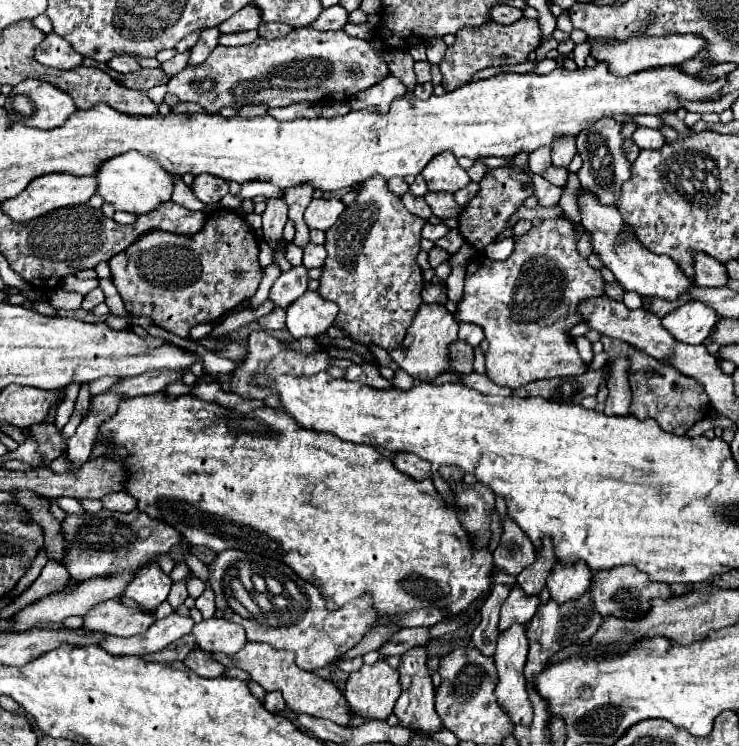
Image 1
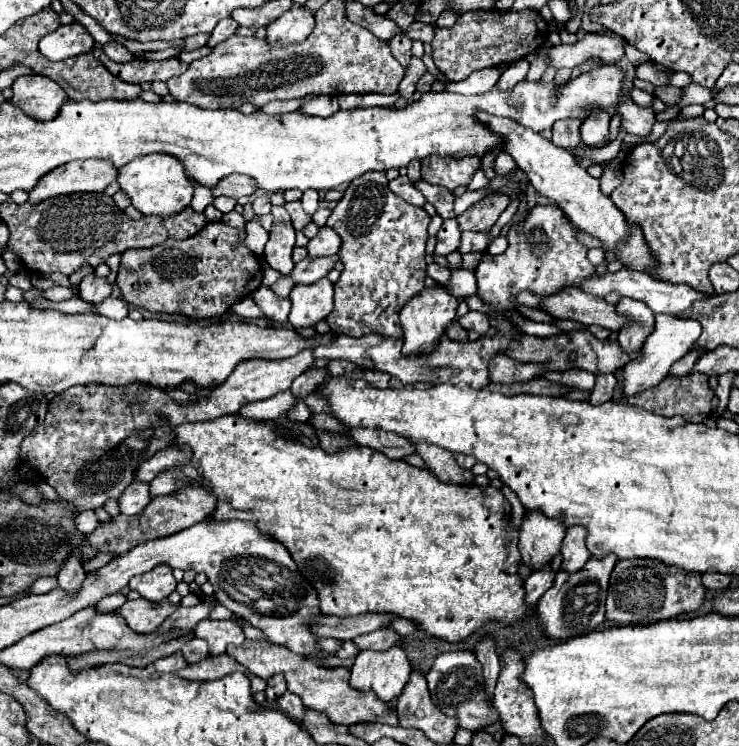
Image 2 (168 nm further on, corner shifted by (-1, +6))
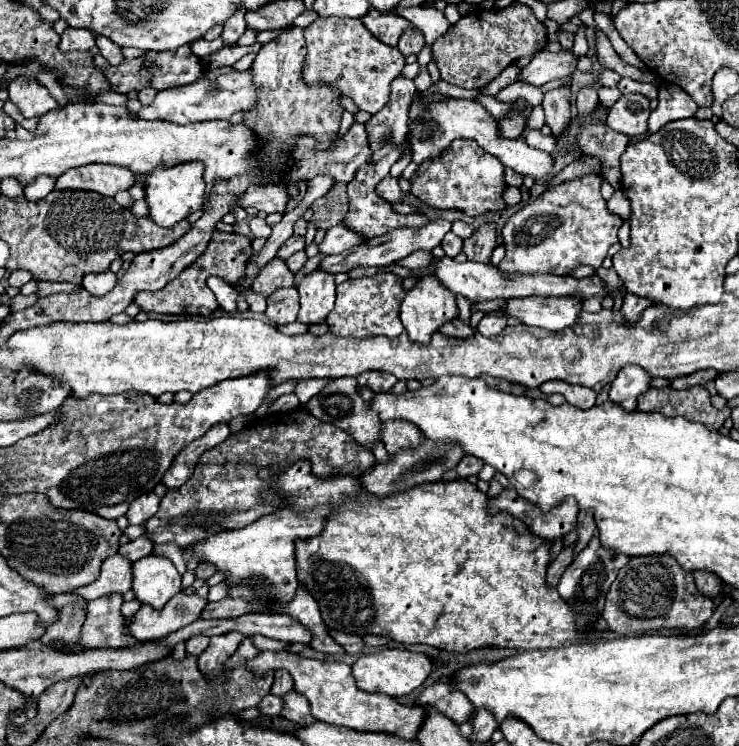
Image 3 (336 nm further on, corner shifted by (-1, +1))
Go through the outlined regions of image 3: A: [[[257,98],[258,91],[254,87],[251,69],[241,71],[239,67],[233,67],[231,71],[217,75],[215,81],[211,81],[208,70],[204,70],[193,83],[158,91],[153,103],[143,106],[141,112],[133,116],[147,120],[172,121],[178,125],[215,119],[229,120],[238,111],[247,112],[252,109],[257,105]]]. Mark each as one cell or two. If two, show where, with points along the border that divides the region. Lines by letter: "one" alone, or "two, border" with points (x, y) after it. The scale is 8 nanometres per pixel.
A: one

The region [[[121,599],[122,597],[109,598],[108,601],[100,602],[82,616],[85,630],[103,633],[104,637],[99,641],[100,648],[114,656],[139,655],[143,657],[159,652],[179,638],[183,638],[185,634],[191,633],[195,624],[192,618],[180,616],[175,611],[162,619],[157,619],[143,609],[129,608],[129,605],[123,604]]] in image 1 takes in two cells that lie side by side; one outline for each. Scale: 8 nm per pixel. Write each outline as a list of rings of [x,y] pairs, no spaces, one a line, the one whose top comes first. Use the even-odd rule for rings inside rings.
[[[122,597],[109,598],[108,601],[100,602],[99,605],[92,607],[87,614],[82,616],[85,630],[101,632],[104,636],[128,637],[143,634],[157,619],[150,613],[147,614],[143,609],[135,610],[131,607],[129,608],[129,605],[123,604],[121,599]]]
[[[177,612],[156,619],[143,634],[128,637],[107,635],[99,641],[100,648],[114,656],[145,656],[159,652],[192,631],[195,622]]]

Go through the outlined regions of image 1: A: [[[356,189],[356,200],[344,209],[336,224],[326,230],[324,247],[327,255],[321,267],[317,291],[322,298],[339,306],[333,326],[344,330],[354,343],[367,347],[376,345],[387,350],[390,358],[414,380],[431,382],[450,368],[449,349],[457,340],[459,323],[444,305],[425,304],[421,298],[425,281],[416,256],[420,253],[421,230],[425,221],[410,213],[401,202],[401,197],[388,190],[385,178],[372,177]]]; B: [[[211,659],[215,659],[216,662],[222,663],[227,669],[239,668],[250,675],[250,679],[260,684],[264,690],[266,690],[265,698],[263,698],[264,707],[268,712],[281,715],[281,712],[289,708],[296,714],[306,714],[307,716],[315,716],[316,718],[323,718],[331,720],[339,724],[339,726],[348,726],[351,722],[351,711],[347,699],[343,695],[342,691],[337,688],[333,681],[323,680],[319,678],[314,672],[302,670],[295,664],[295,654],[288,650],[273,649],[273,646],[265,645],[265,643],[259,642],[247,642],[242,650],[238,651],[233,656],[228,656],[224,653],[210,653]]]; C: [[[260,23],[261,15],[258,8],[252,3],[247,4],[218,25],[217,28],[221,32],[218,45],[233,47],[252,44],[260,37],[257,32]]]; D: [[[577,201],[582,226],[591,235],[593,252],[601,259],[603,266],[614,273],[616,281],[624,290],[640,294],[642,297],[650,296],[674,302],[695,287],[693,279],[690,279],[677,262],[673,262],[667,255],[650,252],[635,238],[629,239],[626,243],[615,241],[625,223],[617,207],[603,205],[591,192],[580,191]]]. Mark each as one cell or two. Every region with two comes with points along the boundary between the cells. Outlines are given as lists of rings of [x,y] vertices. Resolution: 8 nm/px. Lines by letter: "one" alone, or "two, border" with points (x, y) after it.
A: two, border (422, 302), (417, 308), (399, 344), (388, 352)
B: two, border (267, 693), (269, 691), (279, 691), (286, 706)
C: two, border (256, 30), (249, 29), (246, 31), (221, 33)
D: one

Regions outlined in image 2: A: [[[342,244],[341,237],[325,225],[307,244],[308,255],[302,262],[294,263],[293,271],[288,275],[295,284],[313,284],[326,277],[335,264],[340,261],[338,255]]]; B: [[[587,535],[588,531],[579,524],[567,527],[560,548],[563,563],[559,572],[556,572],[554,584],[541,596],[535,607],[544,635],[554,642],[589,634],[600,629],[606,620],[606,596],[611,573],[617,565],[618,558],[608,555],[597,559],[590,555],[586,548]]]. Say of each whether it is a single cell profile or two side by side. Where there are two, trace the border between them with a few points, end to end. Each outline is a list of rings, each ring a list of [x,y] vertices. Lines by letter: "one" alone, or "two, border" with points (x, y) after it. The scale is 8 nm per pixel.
A: two, border (337, 254), (322, 256), (307, 255)
B: two, border (591, 555), (579, 570), (571, 574), (560, 570)

